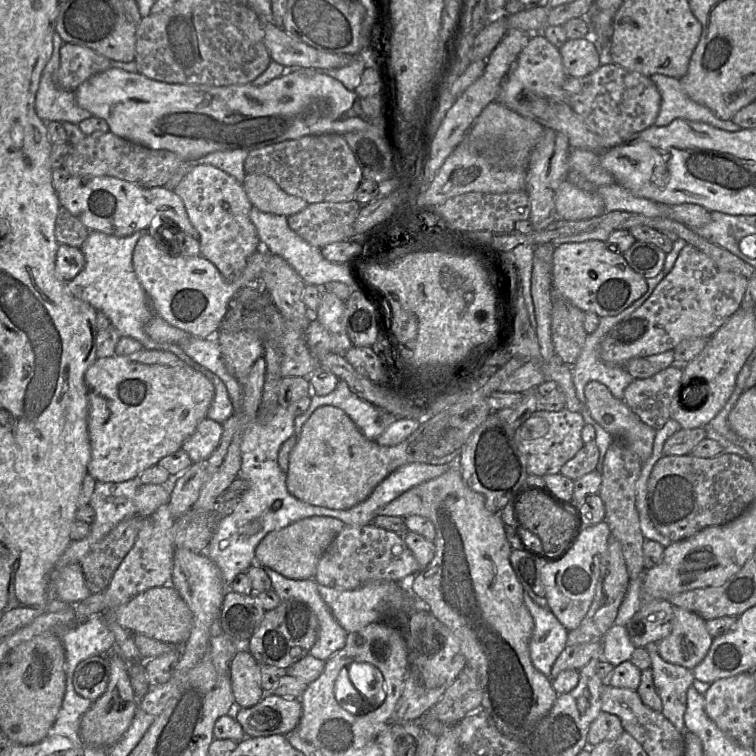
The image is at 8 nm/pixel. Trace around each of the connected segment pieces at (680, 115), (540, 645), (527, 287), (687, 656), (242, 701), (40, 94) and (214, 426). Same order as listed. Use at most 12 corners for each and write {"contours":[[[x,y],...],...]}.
{"contours":[[[649,77],[661,96],[654,126],[676,119],[738,132],[731,120],[716,117],[690,99],[680,79]],[[523,600],[534,620],[532,664],[550,678],[569,631],[549,608]],[[520,244],[511,251],[525,307],[536,326],[531,294],[535,247]],[[675,607],[658,642],[665,661],[693,670],[713,639],[704,619]],[[236,651],[229,676],[235,708],[266,694],[250,651]],[[60,48],[41,75],[35,111],[45,122],[78,125],[92,114],[77,104],[74,92],[56,84]],[[207,417],[183,443],[193,463],[217,449],[222,424]]]}

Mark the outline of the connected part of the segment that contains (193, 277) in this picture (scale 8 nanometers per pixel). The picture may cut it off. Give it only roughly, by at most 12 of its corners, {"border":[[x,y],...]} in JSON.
{"border":[[146,232],[135,274],[153,310],[200,339],[260,283],[265,248],[227,281],[203,257],[173,256]]}

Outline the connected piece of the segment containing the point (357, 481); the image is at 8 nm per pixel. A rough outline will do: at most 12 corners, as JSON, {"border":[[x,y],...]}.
{"border":[[527,362],[381,446],[318,407],[290,453],[288,492],[348,509],[403,465],[457,462],[488,397]]}

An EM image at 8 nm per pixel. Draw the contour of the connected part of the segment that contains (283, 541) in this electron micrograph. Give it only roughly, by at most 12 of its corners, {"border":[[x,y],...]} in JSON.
{"border":[[311,516],[267,533],[255,562],[314,579],[345,524]]}

